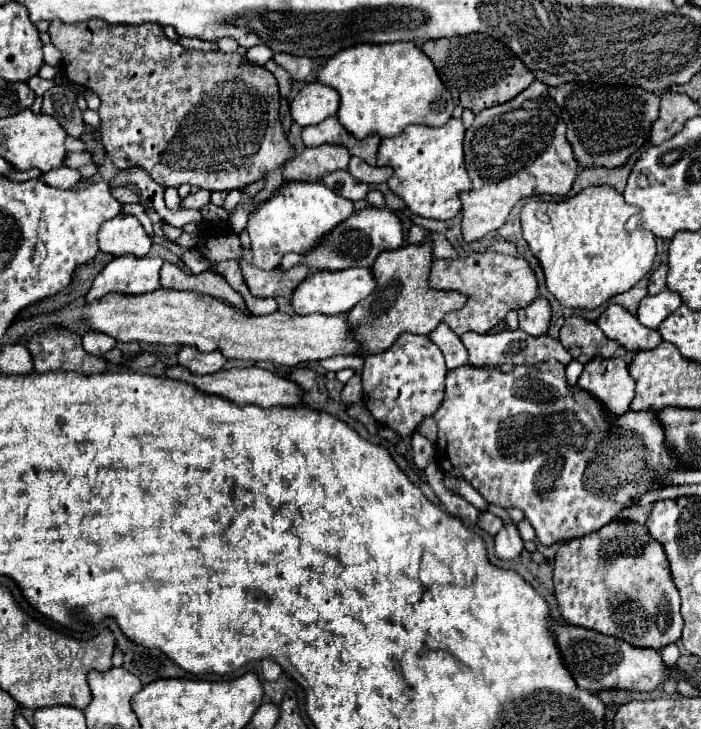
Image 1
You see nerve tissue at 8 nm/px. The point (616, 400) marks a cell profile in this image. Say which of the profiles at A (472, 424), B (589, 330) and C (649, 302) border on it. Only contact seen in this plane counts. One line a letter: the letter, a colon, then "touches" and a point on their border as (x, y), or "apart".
A: touches (598, 399)
B: touches (598, 355)
C: apart

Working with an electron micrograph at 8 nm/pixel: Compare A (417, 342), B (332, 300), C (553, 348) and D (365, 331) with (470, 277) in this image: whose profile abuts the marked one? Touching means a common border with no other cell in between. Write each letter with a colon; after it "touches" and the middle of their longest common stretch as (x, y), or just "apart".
A: apart
B: apart
C: touches (475, 332)
D: touches (447, 289)

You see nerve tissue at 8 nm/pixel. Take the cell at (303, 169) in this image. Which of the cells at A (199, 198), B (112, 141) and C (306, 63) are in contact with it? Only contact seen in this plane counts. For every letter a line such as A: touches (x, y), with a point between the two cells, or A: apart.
A: apart
B: touches (288, 160)
C: apart

